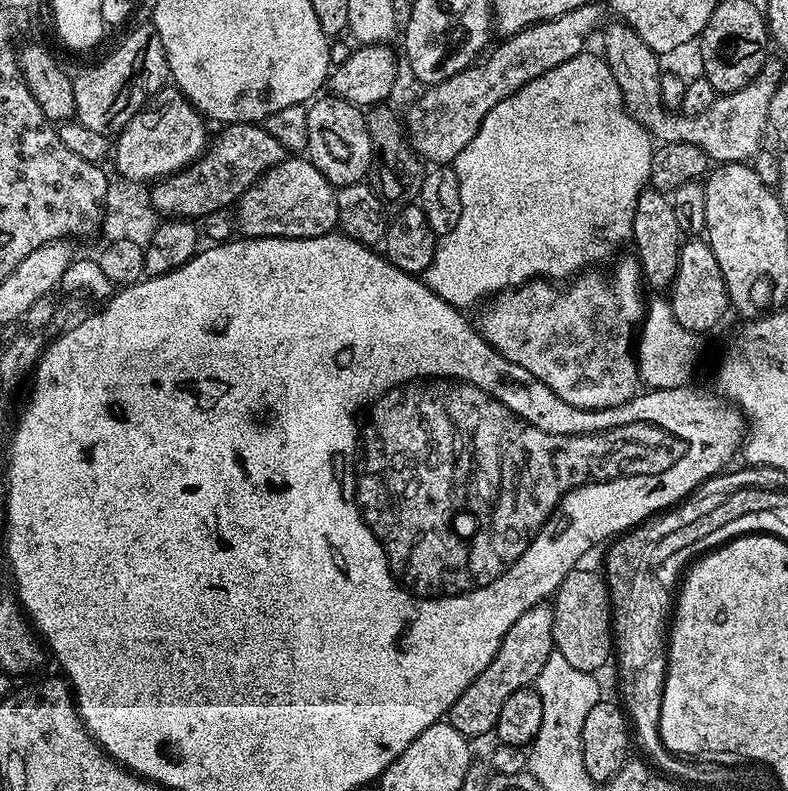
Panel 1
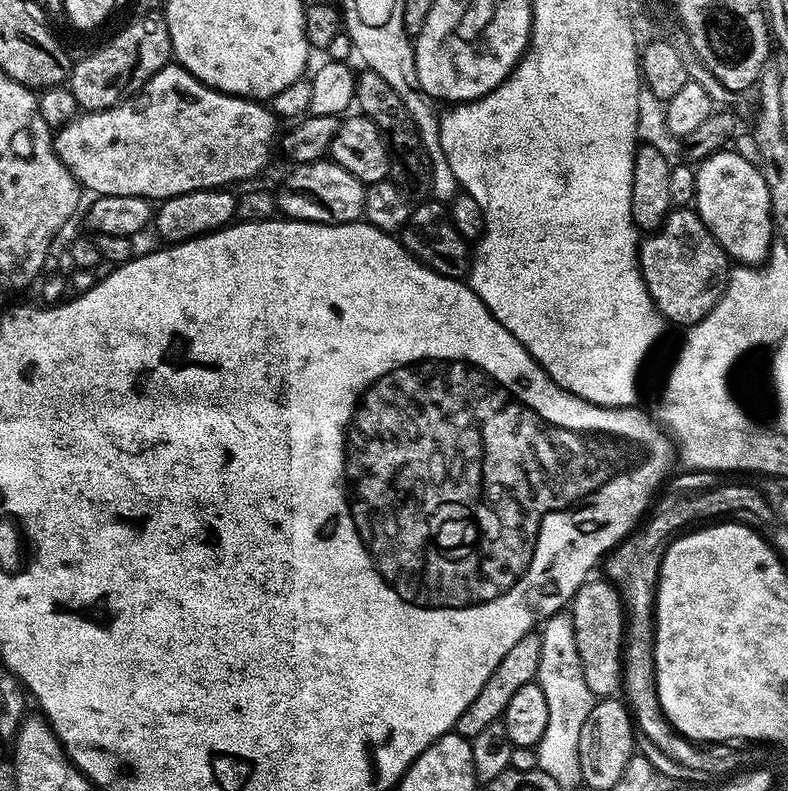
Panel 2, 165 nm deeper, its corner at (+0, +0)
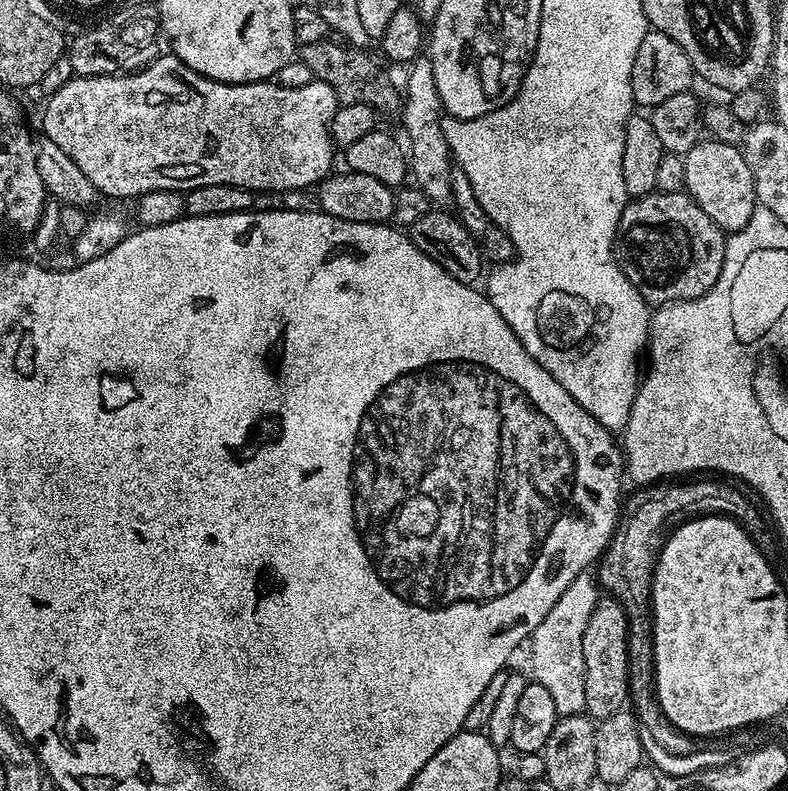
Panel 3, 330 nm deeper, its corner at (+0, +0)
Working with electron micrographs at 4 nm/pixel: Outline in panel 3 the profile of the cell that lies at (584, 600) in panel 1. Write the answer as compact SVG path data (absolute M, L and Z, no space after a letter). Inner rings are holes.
M597 599L594 614L590 614L590 622L586 622L586 634L582 634L582 662L586 674L587 715L601 721L610 714L621 711L629 703L630 697L628 694L628 616L619 600Z

